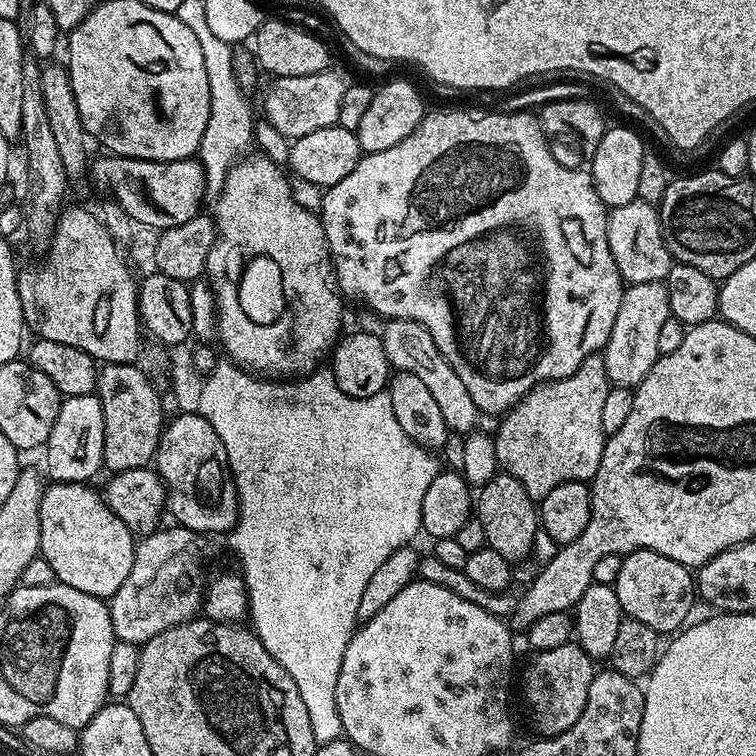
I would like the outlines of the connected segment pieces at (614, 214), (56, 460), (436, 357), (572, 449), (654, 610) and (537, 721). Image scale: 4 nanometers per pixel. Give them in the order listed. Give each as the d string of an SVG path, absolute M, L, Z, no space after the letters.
M637 198L626 202L626 206L611 209L608 214L608 241L620 274L628 284L667 281L674 261L664 241L657 205Z
M66 396L60 401L58 419L46 445L48 472L61 484L82 484L91 481L104 468L104 419L100 397Z
M387 319L383 324L385 326L383 330L380 330L380 337L389 365L397 371L408 371L423 381L423 385L432 393L438 410L442 411L444 421L453 433L466 434L473 431L480 413L474 406L466 386L443 358L438 346L434 344L434 338L431 338L424 324L410 319Z
M597 354L588 358L574 374L533 391L519 407L503 417L505 420L500 429L494 432L497 462L507 475L522 484L533 502L544 500L554 486L562 486L564 482L590 482L596 477L606 439L606 433L602 430L602 406L606 402L609 387L604 357Z
M639 548L623 557L614 587L623 615L629 620L642 622L657 634L672 634L683 629L692 612L693 573L674 562L674 558L666 558L666 554L654 550Z
M576 642L535 652L530 658L522 672L520 694L531 717L532 734L547 738L564 733L578 720L585 708L586 694L594 675L593 659Z

